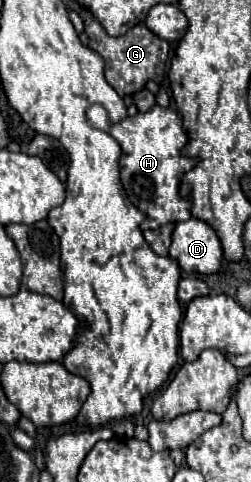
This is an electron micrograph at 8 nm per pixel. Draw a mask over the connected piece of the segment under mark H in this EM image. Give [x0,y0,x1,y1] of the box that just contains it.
[88,104,198,230]

